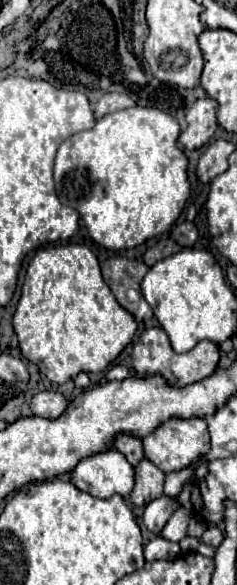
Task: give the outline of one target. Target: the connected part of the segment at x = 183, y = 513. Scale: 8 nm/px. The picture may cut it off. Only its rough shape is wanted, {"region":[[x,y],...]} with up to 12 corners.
{"region":[[184,506],[174,512],[160,532],[170,542],[186,538],[192,512]]}

